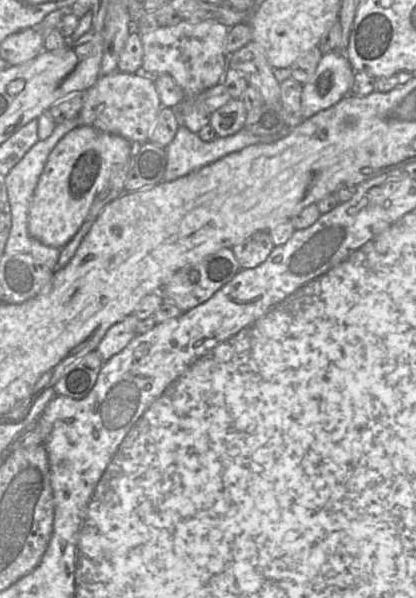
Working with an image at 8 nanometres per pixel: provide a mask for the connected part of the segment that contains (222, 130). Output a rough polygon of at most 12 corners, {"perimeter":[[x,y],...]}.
{"perimeter":[[232,98],[211,113],[210,125],[219,137],[244,128],[247,110]]}

